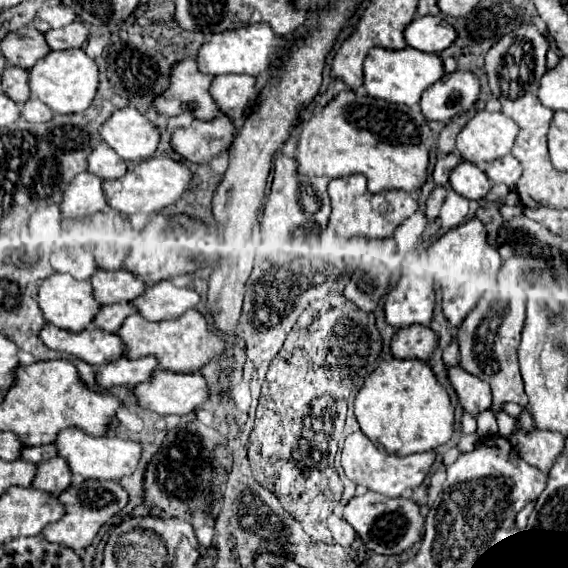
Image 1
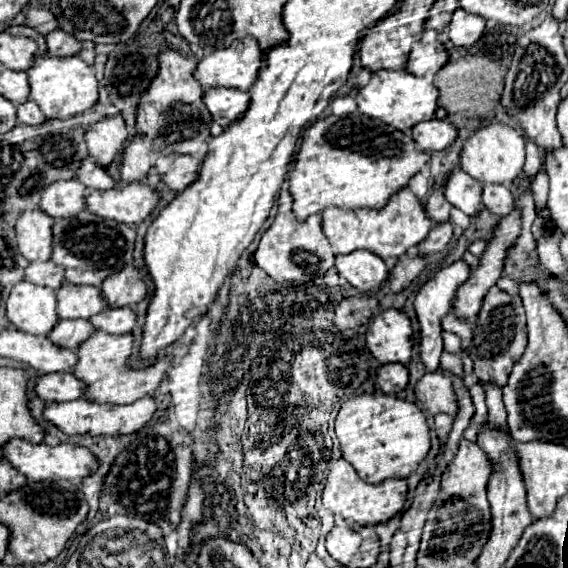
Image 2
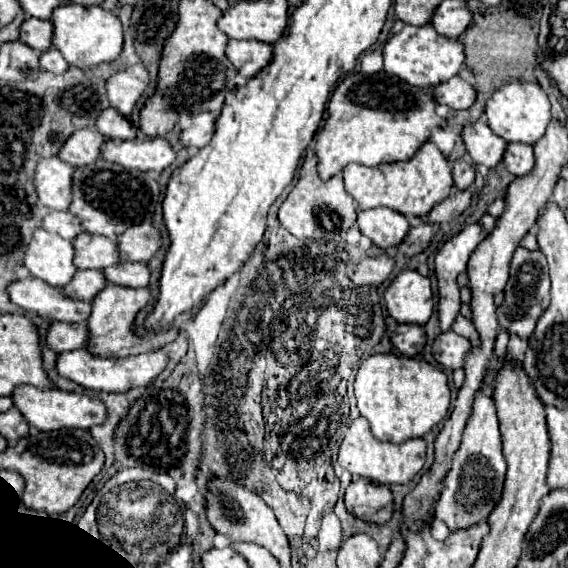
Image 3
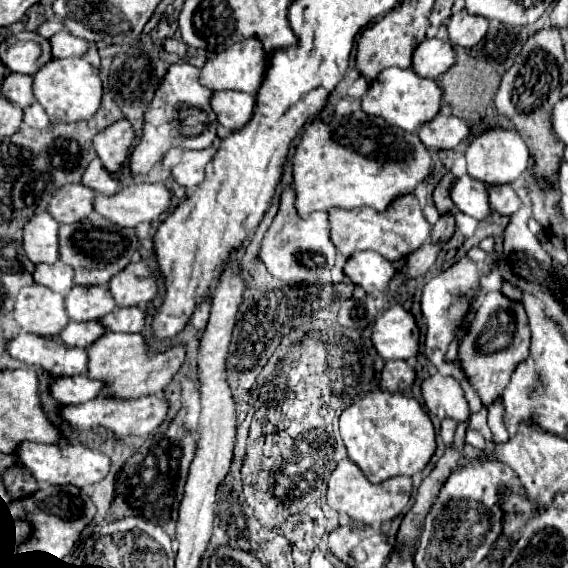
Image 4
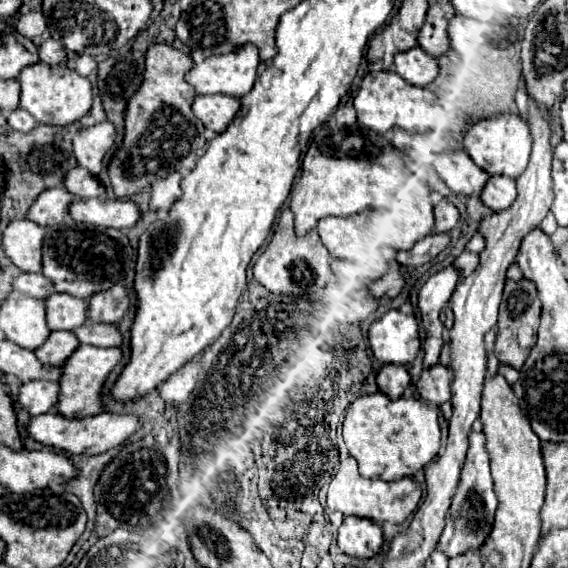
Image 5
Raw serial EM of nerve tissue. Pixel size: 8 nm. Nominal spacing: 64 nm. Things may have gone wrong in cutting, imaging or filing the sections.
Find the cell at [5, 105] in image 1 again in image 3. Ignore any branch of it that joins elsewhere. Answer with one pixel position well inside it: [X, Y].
[15, 62]

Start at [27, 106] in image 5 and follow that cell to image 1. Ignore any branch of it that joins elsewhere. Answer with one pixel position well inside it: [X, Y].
[66, 80]

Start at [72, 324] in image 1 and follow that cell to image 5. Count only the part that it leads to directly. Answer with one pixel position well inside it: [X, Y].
[23, 319]

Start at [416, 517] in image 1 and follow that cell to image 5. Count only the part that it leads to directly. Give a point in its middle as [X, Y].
[358, 537]

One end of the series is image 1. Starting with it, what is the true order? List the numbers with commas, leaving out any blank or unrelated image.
1, 4, 2, 3, 5

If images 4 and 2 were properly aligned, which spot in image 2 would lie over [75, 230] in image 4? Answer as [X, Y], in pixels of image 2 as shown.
[73, 229]

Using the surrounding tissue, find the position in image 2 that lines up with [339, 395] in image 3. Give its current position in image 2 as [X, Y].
[319, 438]

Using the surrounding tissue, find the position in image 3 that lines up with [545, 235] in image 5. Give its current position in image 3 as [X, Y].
[560, 201]

